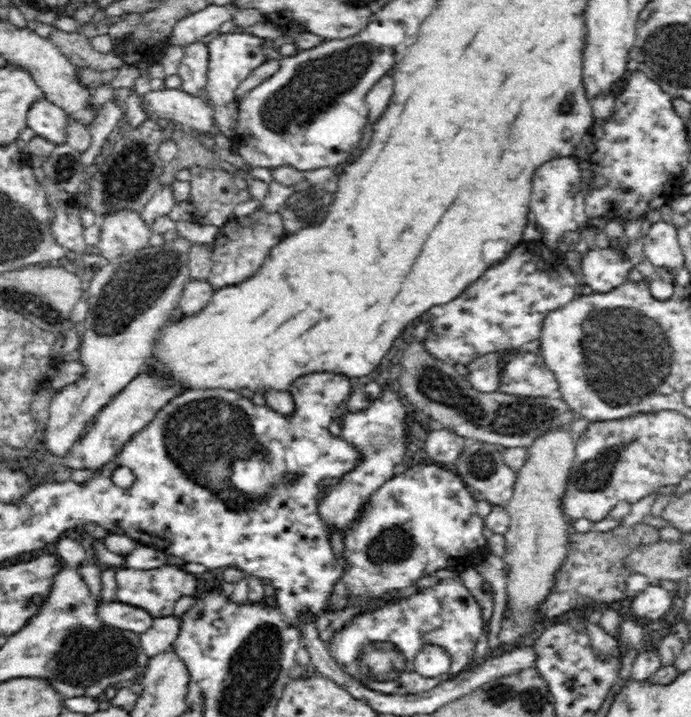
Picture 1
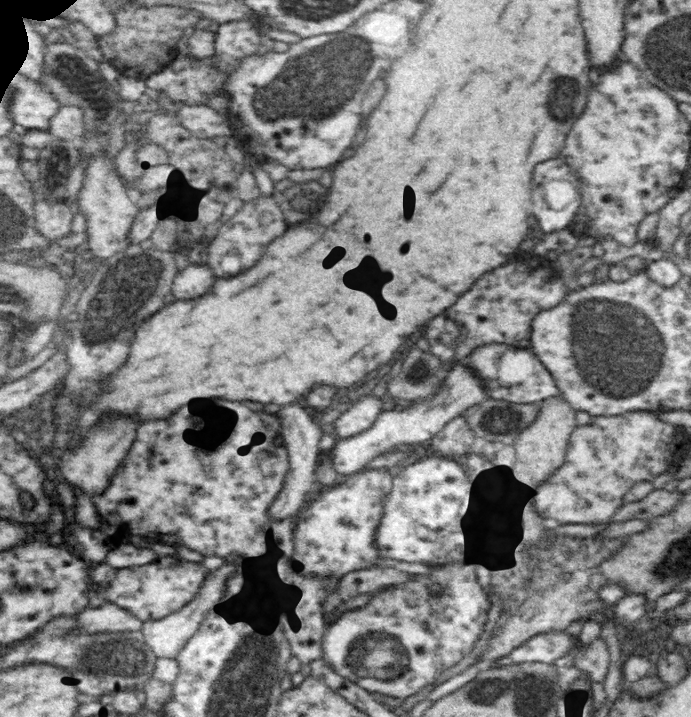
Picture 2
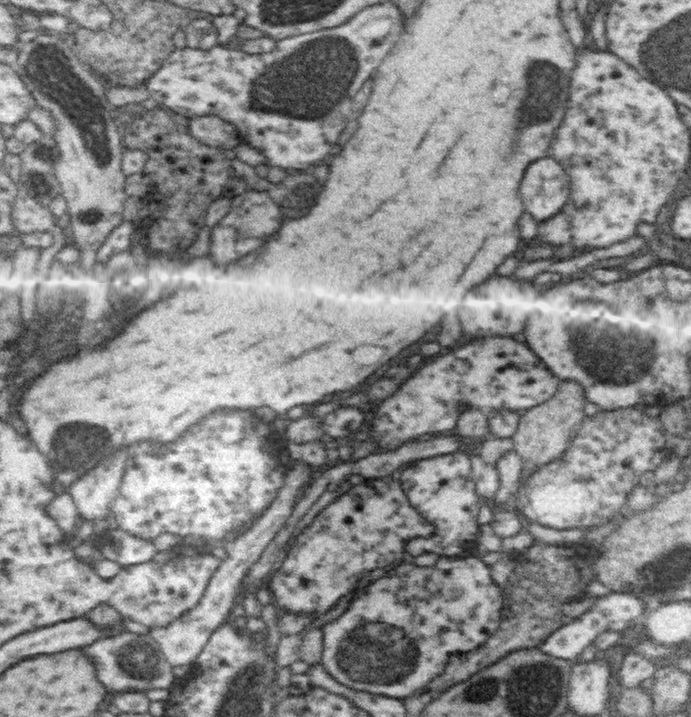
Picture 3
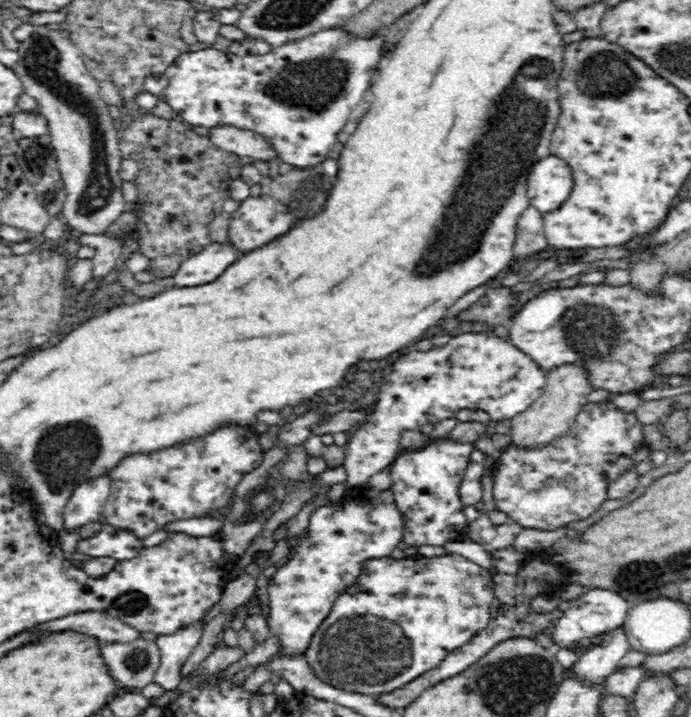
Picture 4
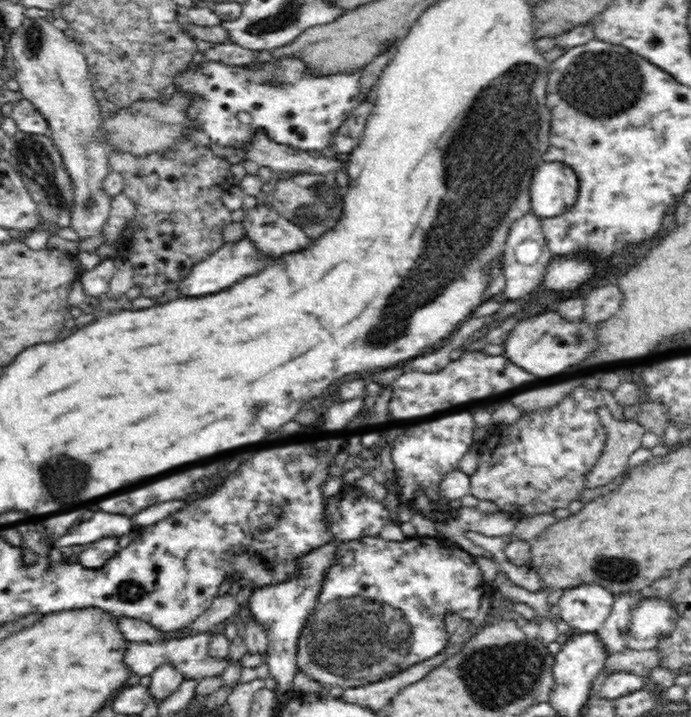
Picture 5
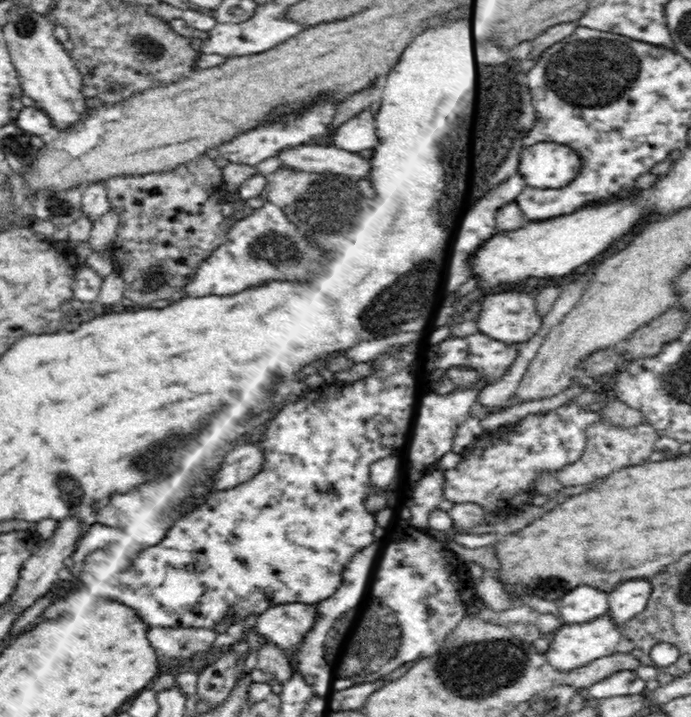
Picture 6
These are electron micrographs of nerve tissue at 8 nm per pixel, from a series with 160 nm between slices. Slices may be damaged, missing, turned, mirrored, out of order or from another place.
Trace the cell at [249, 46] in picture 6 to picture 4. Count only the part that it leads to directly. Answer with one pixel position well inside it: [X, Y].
[285, 3]

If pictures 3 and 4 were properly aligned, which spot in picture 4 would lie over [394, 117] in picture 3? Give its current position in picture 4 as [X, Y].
[400, 117]

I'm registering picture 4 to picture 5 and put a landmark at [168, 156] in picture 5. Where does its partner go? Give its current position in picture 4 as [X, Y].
[167, 151]

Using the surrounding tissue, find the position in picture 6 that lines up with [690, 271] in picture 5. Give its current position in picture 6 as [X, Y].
[683, 248]

